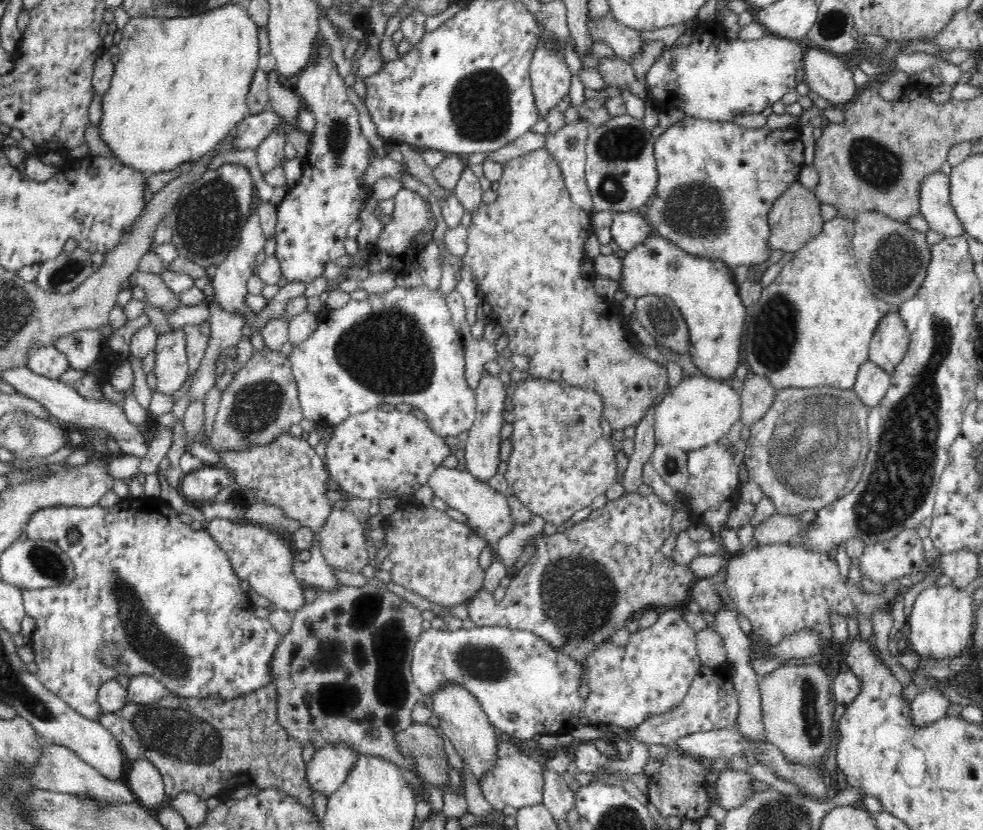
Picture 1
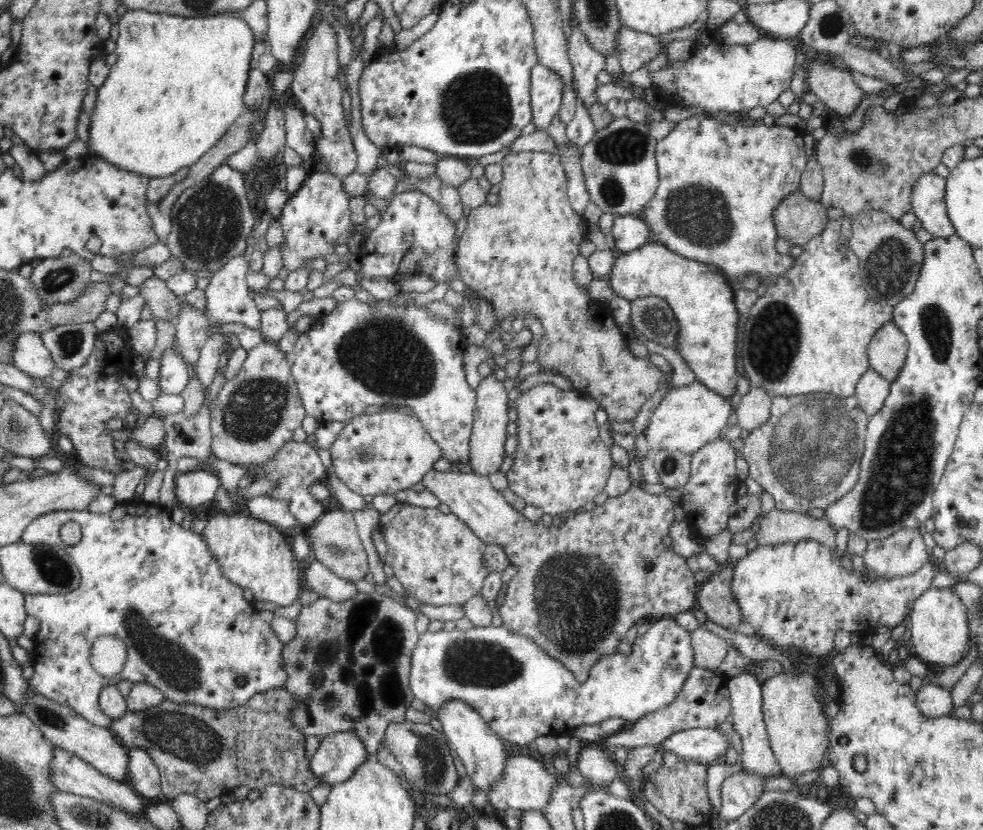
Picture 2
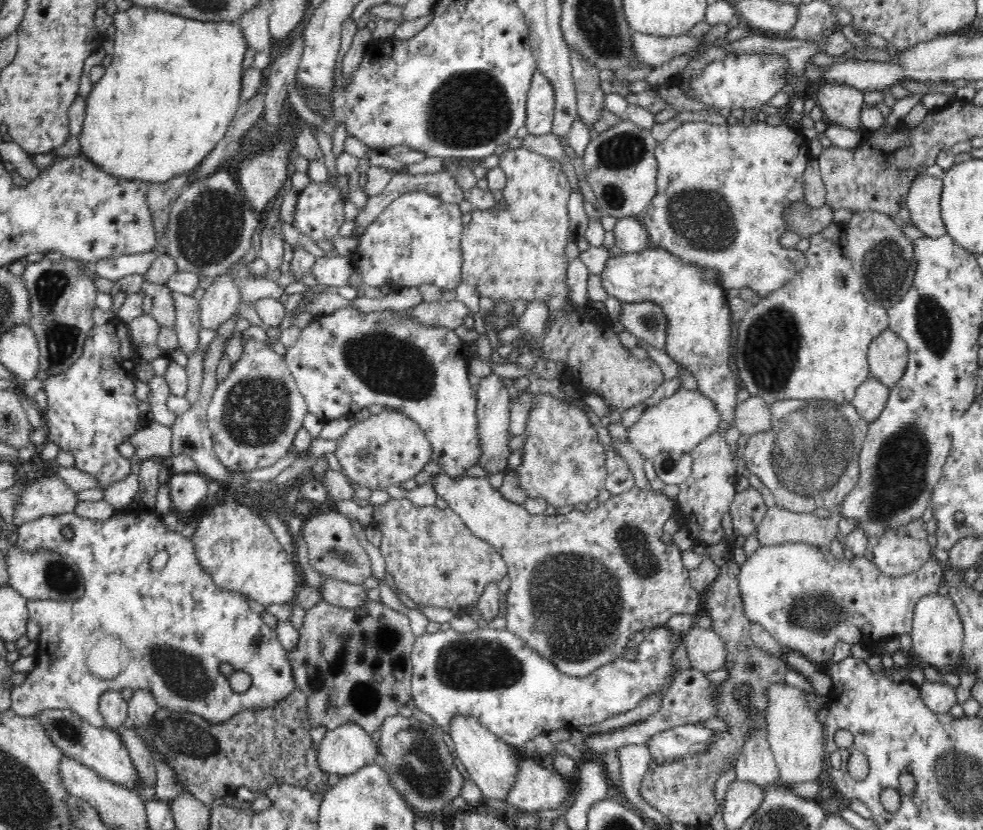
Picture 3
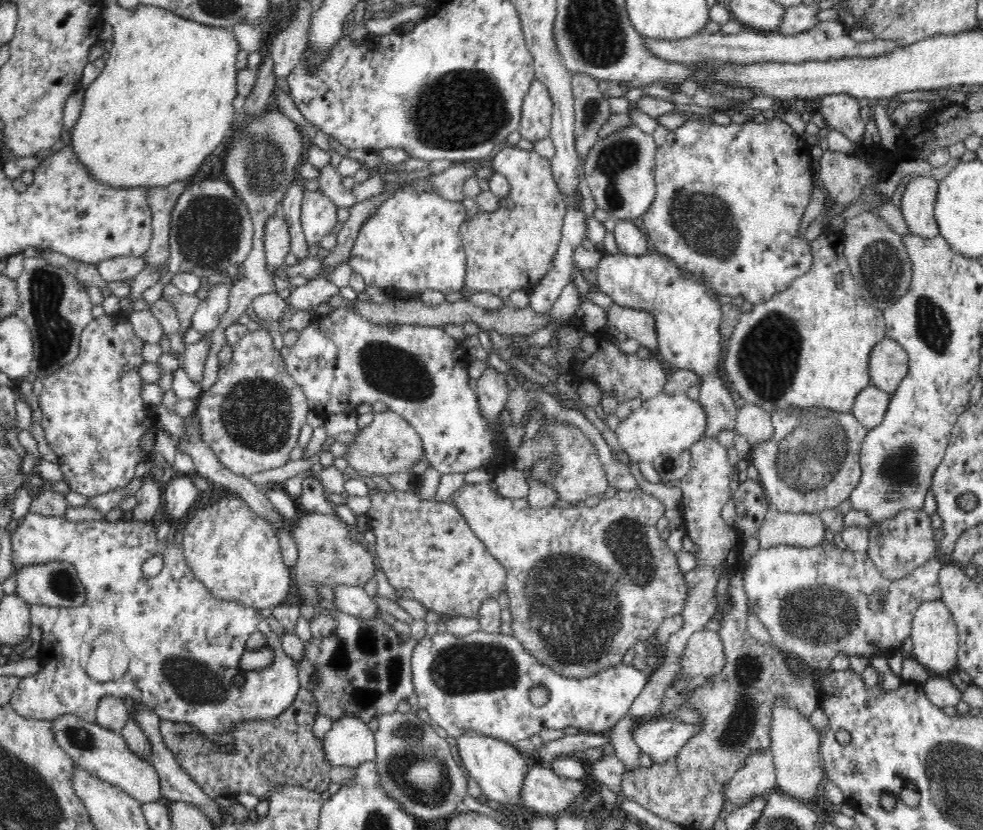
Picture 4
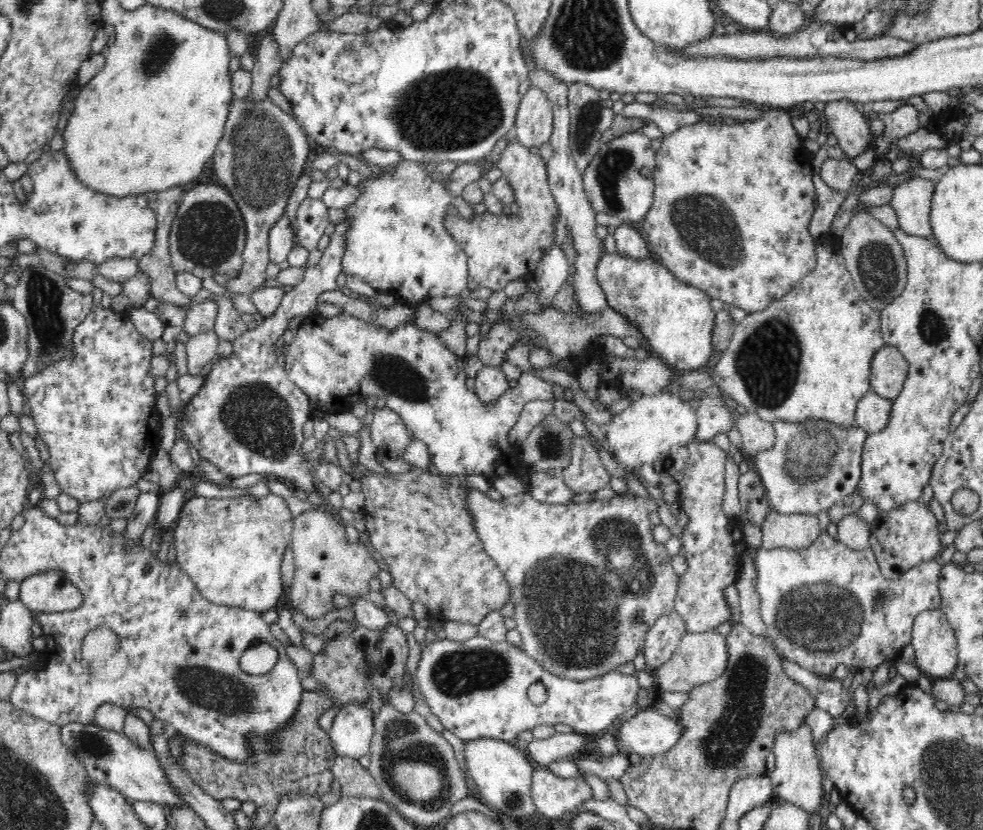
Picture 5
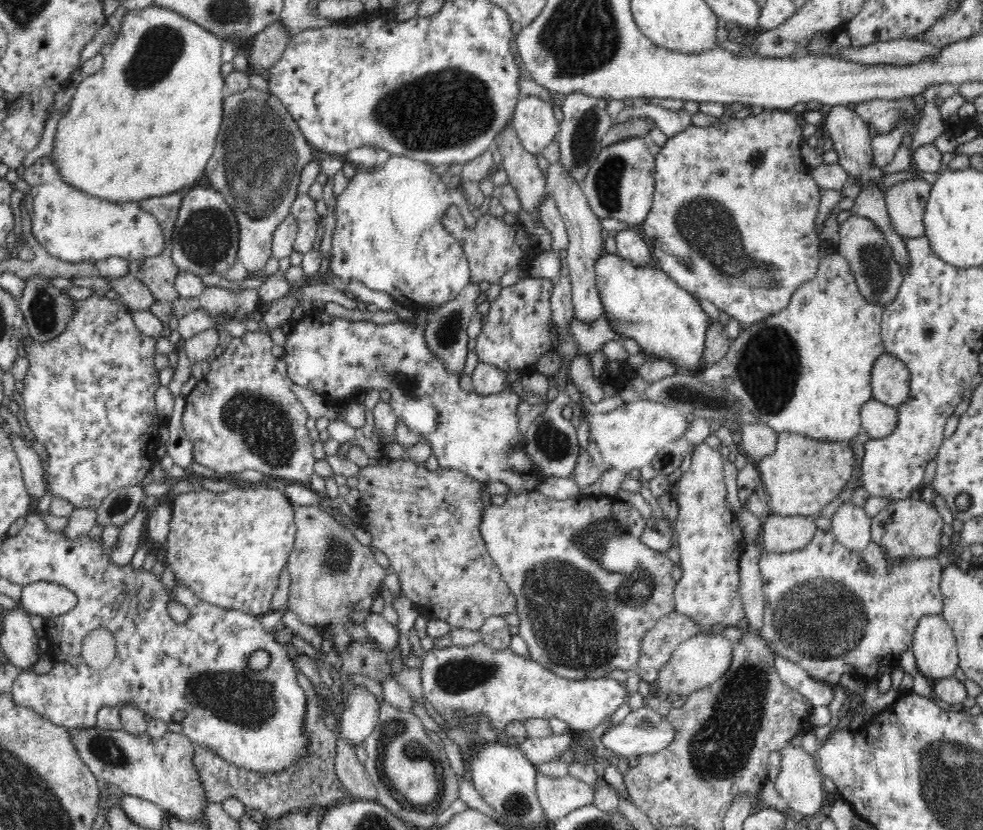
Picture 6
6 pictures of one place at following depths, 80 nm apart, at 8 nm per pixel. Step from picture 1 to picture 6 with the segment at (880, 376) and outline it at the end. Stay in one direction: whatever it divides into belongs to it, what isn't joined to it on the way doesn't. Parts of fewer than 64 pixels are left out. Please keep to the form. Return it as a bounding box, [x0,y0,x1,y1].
[860,397,898,438]

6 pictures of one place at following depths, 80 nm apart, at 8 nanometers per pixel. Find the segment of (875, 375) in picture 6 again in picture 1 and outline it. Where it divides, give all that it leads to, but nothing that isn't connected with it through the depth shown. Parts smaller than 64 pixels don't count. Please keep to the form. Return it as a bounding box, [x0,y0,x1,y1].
[869,310,910,374]

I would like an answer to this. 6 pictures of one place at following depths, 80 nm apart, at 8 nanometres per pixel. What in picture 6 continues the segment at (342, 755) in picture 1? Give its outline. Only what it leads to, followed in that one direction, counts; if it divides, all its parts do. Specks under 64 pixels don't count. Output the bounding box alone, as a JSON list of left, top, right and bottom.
[338,684,380,746]

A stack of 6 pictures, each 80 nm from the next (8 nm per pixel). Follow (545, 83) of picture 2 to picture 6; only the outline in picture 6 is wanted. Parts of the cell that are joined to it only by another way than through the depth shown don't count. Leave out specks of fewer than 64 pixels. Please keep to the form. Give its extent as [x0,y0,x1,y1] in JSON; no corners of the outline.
[511,96,559,153]

